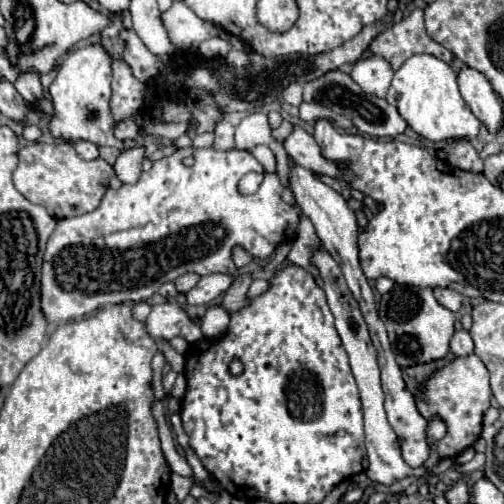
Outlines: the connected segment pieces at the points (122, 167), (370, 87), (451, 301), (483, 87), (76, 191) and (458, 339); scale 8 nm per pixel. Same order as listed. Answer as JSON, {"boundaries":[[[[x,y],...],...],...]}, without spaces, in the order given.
{"boundaries":[[[[135,146],[135,148],[121,152],[121,156],[117,158],[117,162],[113,166],[119,180],[125,184],[137,182],[139,174],[142,173],[143,160],[145,160],[145,148],[143,146]]],[[[375,54],[359,58],[351,68],[351,78],[369,94],[375,94],[379,98],[385,98],[395,70],[391,64]]],[[[435,288],[435,296],[439,300],[439,304],[443,304],[445,308],[449,308],[451,312],[457,312],[461,308],[461,300],[463,296],[451,288]]],[[[463,66],[457,72],[457,84],[463,100],[469,104],[471,112],[493,132],[501,130],[503,108],[497,94],[491,88],[491,82],[475,68]]],[[[69,142],[29,144],[19,150],[19,166],[13,172],[15,188],[33,204],[45,206],[53,218],[71,218],[95,210],[109,186],[113,168],[103,160],[81,160]]],[[[457,330],[449,344],[451,344],[451,352],[455,356],[467,356],[473,352],[473,340],[467,330]]]]}

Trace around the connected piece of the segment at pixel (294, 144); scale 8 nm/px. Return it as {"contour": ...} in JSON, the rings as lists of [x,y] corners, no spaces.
{"contour":[[[295,126],[293,132],[287,136],[287,140],[283,142],[283,146],[295,164],[327,176],[339,176],[337,166],[323,158],[321,148],[303,126]]]}

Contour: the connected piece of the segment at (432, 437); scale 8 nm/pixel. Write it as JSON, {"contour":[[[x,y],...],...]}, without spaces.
{"contour":[[[437,418],[437,420],[431,420],[427,424],[427,430],[425,430],[425,436],[427,436],[427,444],[433,446],[437,440],[441,440],[445,436],[445,424]]]}

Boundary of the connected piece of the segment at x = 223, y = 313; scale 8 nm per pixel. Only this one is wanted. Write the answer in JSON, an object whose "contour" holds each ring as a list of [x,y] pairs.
{"contour":[[[223,304],[211,306],[201,322],[201,330],[205,334],[205,338],[217,338],[225,332],[229,324],[229,312],[223,308]]]}

